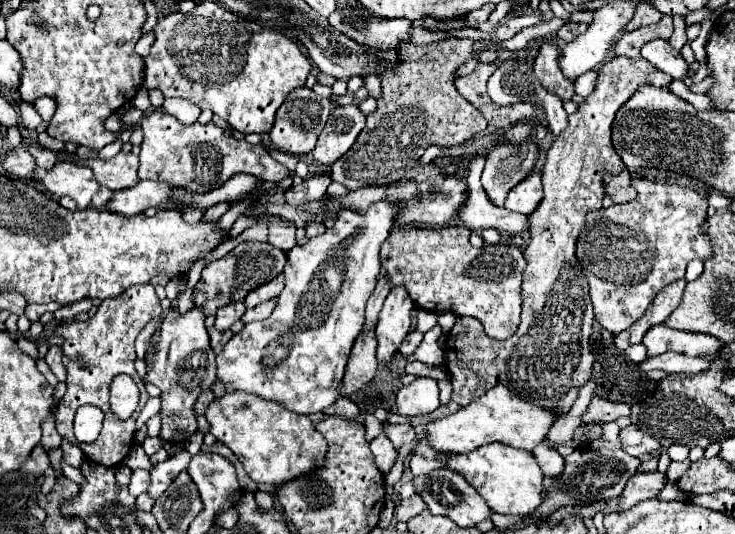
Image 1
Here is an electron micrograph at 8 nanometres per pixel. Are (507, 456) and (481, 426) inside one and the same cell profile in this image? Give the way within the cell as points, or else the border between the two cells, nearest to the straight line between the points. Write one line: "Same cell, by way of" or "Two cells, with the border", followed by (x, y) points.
Two cells, with the border (445, 457), (449, 454), (467, 454), (472, 452), (472, 450), (477, 450), (480, 446), (492, 444), (492, 442), (509, 444), (517, 449), (531, 451)

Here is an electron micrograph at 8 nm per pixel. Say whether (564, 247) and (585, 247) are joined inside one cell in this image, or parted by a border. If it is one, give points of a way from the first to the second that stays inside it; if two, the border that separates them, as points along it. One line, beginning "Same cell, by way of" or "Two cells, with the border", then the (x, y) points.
Two cells, with the border (589, 287), (588, 280), (586, 280), (582, 267), (576, 258), (576, 242), (582, 228), (584, 228), (585, 217), (588, 215), (588, 212), (599, 210)

